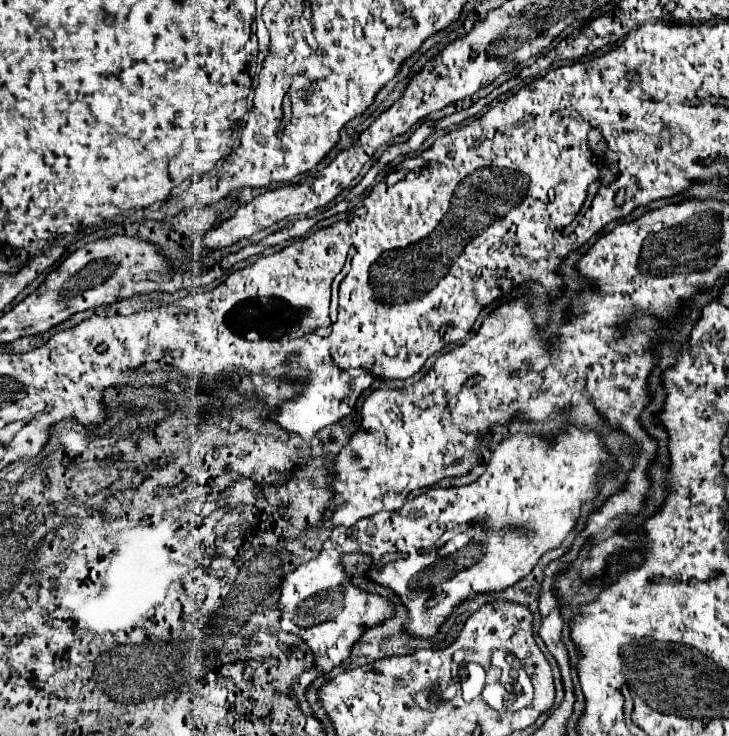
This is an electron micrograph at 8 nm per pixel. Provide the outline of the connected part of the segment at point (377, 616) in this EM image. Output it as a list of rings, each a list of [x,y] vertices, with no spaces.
[[[327,540],[317,558],[297,566],[293,572],[285,574],[281,582],[281,598],[277,604],[281,612],[281,630],[299,636],[315,656],[315,666],[293,680],[291,688],[295,696],[301,694],[303,684],[321,676],[321,670],[329,672],[339,666],[341,660],[349,658],[351,646],[359,640],[365,628],[381,624],[393,614],[393,604],[387,598],[359,590],[351,584],[341,568],[341,554],[345,554],[345,548],[335,548],[331,540]]]

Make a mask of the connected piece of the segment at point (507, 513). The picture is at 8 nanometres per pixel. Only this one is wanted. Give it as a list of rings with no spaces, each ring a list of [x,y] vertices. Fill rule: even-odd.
[[[567,428],[567,430],[563,430],[563,432],[559,432],[557,434],[557,440],[549,440],[549,438],[543,438],[543,436],[527,436],[527,434],[515,434],[513,438],[507,438],[507,440],[503,440],[499,446],[497,446],[497,450],[493,452],[493,458],[491,458],[491,462],[487,464],[487,470],[485,470],[485,474],[477,480],[477,482],[473,482],[473,484],[469,484],[469,486],[461,486],[461,488],[431,488],[431,490],[427,490],[425,494],[421,494],[421,496],[417,496],[413,500],[407,500],[402,508],[399,510],[395,510],[395,512],[379,512],[379,514],[375,514],[375,516],[369,516],[369,518],[373,518],[373,542],[365,542],[363,546],[367,548],[367,550],[359,550],[361,554],[367,554],[367,556],[371,556],[371,568],[365,572],[365,576],[371,580],[371,582],[375,582],[375,584],[379,584],[379,586],[383,586],[383,588],[389,588],[391,592],[395,592],[397,596],[399,596],[399,600],[403,602],[403,606],[407,608],[407,624],[403,626],[405,628],[405,632],[409,634],[409,636],[415,636],[415,638],[433,638],[433,636],[437,636],[439,634],[439,630],[441,630],[441,626],[447,622],[447,618],[451,616],[451,612],[469,596],[469,594],[489,594],[489,592],[501,592],[501,590],[505,590],[505,588],[509,588],[509,586],[513,586],[517,580],[521,580],[521,578],[525,578],[529,572],[531,572],[531,568],[535,566],[535,562],[547,552],[547,550],[553,550],[553,548],[557,548],[561,542],[563,542],[563,538],[575,528],[575,524],[577,524],[577,518],[579,518],[579,510],[581,510],[581,506],[583,506],[583,502],[587,502],[587,500],[593,500],[595,498],[595,490],[597,490],[597,472],[599,472],[599,468],[605,464],[609,460],[609,454],[605,452],[605,446],[603,446],[603,442],[601,442],[601,438],[599,438],[599,434],[597,432],[585,432],[585,430],[579,430],[579,428]]]

